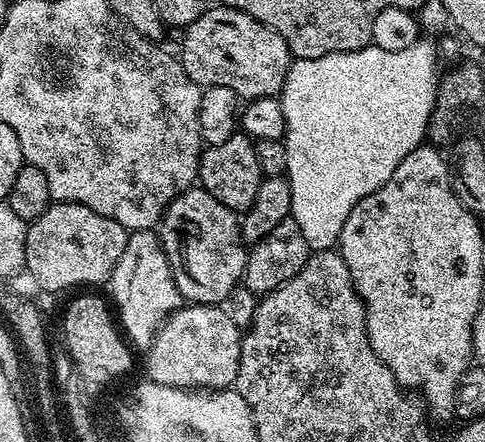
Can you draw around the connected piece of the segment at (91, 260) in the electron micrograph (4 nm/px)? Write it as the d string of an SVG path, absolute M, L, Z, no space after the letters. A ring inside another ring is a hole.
M52 201L41 216L27 227L25 240L26 273L31 273L34 284L40 290L59 292L70 286L95 288L98 282L110 279L121 252L125 252L128 231L117 220L93 212L76 202Z

